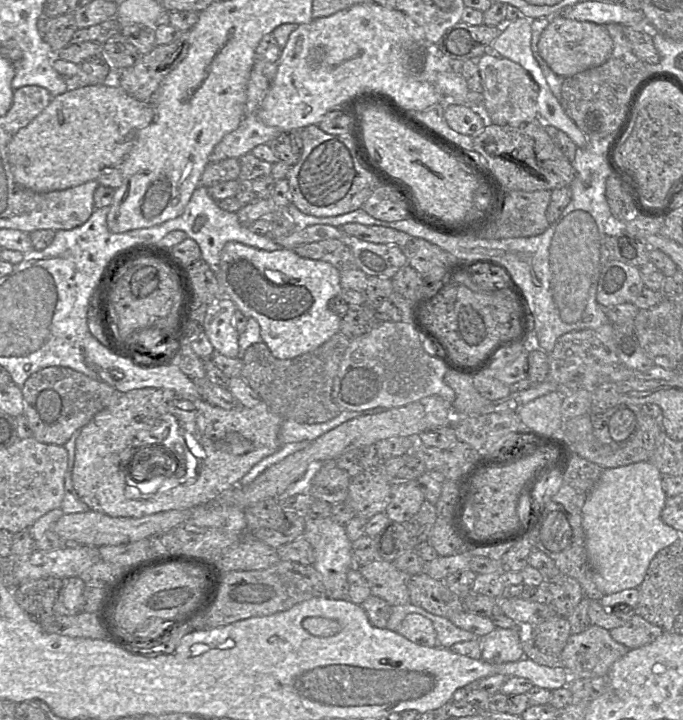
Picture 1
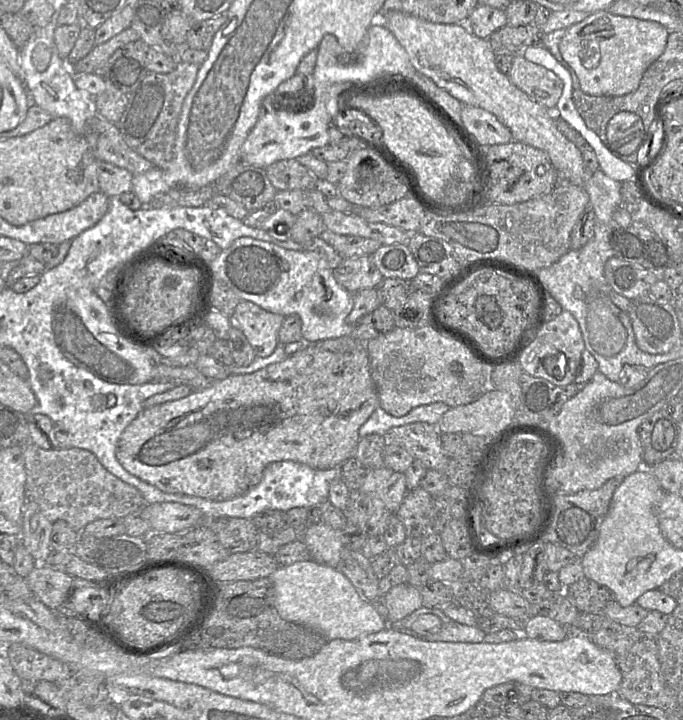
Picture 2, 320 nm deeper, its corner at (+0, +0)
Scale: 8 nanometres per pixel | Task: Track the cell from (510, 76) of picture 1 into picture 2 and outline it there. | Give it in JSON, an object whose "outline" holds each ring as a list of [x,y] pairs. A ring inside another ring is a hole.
{"outline":[[[516,54],[506,75],[531,99],[551,111],[555,110],[563,82],[553,71],[526,60],[522,54]]]}

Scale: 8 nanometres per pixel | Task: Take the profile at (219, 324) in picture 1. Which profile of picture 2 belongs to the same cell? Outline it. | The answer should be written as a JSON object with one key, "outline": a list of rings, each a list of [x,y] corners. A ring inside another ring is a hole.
{"outline":[[[240,301],[231,316],[231,326],[243,332],[256,357],[266,358],[278,345],[278,332],[285,317],[270,313],[253,302]]]}

